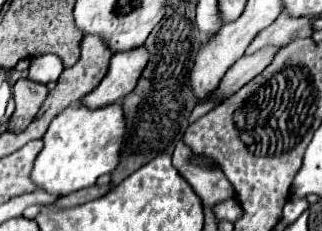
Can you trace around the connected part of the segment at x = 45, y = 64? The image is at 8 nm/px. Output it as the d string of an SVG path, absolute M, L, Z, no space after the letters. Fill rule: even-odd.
M42 55L31 59L28 68L28 78L38 83L50 83L56 81L62 73L62 61L56 55Z

